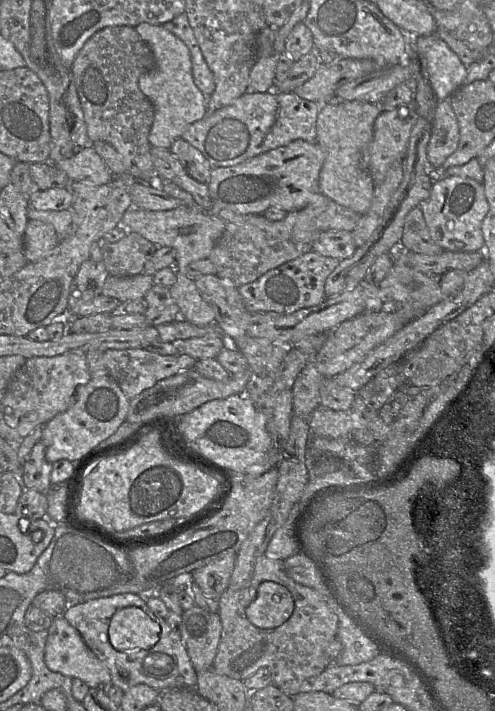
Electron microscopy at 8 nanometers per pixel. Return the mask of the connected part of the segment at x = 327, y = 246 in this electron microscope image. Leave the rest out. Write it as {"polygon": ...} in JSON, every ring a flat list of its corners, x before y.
{"polygon":[[346,230,323,231,312,247,315,253,340,260,351,257,356,249,352,232]]}

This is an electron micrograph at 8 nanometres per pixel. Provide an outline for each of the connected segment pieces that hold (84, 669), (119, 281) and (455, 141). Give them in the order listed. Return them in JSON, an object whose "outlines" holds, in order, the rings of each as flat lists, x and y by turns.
{"outlines":[[[63,616,54,618,47,631,44,663,49,670,70,678,78,678,90,688,103,689,104,686,112,684,108,668,91,652,78,630,71,626]],[[141,273,134,276,108,276,101,295,119,300,122,303,144,298,148,290,154,285,152,276]],[[449,100,439,101,432,120,427,158,434,170,439,170,459,144,459,125]]]}

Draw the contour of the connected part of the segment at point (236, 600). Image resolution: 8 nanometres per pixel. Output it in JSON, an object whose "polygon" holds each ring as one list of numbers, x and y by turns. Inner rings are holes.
{"polygon":[[265,554,260,556,256,560,250,585,241,590,227,588,219,597,218,614,222,629,212,665,216,673,243,681,260,668,268,668,272,674,272,683,280,686,291,680,317,676,330,664,327,647,337,636,338,617,317,591,295,582,286,574,283,561,268,558],[264,581,272,581,285,587,295,602,291,617,273,629,254,626,245,614,247,605,255,596,257,586]]}

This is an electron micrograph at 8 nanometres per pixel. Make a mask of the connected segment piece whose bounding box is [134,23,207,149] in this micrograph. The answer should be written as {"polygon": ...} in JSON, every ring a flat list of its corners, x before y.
{"polygon":[[140,23,134,28,150,46,155,59,153,68,138,80,140,90,155,109,148,141,152,147,169,149,189,125,207,115,206,97,194,83,190,50,180,38,162,25]]}

